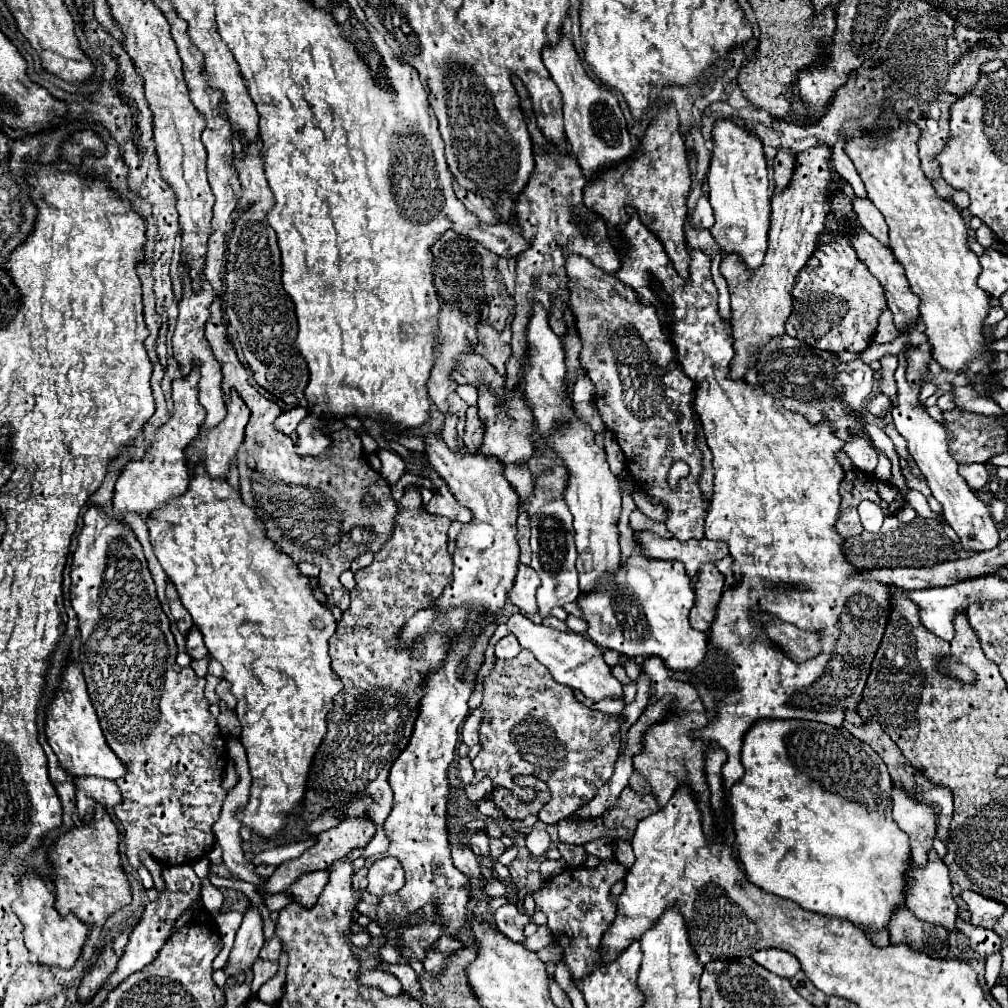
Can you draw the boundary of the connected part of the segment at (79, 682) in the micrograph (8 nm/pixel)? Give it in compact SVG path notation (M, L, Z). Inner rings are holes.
M69 655L67 664L60 676L60 686L54 692L54 700L46 708L46 738L52 746L54 754L58 756L60 766L70 772L72 776L94 774L108 780L118 780L126 774L126 766L114 756L110 746L104 740L104 734L98 724L98 716L90 702L86 682L78 662Z

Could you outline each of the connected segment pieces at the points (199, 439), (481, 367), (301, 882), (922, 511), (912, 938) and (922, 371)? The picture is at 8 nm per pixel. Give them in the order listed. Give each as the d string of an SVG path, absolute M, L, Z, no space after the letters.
M236 390L230 392L230 396L228 396L228 400L226 400L224 404L226 404L226 412L228 412L226 418L224 418L218 426L214 426L214 428L202 428L202 430L200 430L200 436L196 436L194 442L190 444L190 448L186 448L186 456L188 456L188 460L190 460L190 470L194 468L194 464L198 462L198 458L204 456L204 458L206 458L206 460L204 460L206 470L208 470L208 474L214 476L214 478L226 478L230 460L232 460L232 456L238 452L238 448L240 448L240 444L242 444L242 440L244 440L244 428L246 428L248 418L250 418L250 410L248 410L248 406L244 404L244 400L238 396Z
M474 352L458 356L454 368L456 370L450 372L450 378L456 380L458 384L472 384L472 386L490 384L498 396L506 392L504 378L492 368L490 362L486 362L482 356L474 354Z
M318 870L310 874L302 874L292 886L292 896L298 904L310 908L310 904L316 904L318 896L322 894L322 882L328 882L328 870Z
M908 492L906 494L906 500L908 500L908 504L920 514L920 516L924 516L924 518L936 518L932 512L930 512L930 508L928 508L928 502L926 502L926 496L922 496L920 492Z
M906 906L894 910L888 922L890 942L908 944L914 950L944 950L948 942L948 930L924 920L918 920Z
M922 344L906 352L906 360L908 360L906 376L910 384L920 384L928 376L928 358L930 358L930 344Z

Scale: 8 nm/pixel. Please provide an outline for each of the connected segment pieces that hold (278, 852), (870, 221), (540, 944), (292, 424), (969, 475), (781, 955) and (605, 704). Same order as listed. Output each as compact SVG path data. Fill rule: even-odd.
M308 838L304 842L294 842L294 844L284 844L284 846L274 846L274 848L266 848L262 852L258 852L254 856L254 864L282 864L286 860L298 858L302 856L308 848L312 848L318 840L316 838Z
M854 198L852 200L852 206L854 206L854 212L858 216L858 222L864 230L868 230L874 238L878 238L882 244L888 246L888 228L886 228L886 222L884 222L884 216L876 210L876 206L866 200L866 198Z
M542 924L542 926L538 926L536 934L532 934L530 938L526 938L524 946L526 946L528 950L534 950L534 952L540 952L542 948L546 948L546 946L550 944L550 940L552 940L552 932L550 932L548 924Z
M296 406L296 408L290 408L290 410L284 410L282 416L276 420L276 428L282 430L284 434L292 434L296 430L296 426L308 416L306 408L302 406Z
M960 464L958 474L966 480L970 490L974 490L974 492L980 490L982 486L986 486L986 482L988 482L988 472L986 472L984 464Z
M778 948L758 950L752 954L752 960L756 964L764 966L766 970L770 970L772 974L778 974L780 978L792 978L800 970L798 960L794 956L790 956L788 952L782 952Z
M604 698L604 700L596 702L592 708L602 710L606 714L620 714L624 710L624 700L620 700L620 698Z

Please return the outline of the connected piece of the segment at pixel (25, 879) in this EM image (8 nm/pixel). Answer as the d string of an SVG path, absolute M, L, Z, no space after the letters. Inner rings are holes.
M24 870L20 874L20 896L12 902L12 910L24 926L26 948L32 952L32 956L40 964L60 966L60 968L70 968L74 964L74 960L80 956L82 946L86 942L88 926L84 922L80 922L74 914L68 914L64 918L56 912L54 894L46 888L44 878L40 878L32 870Z

